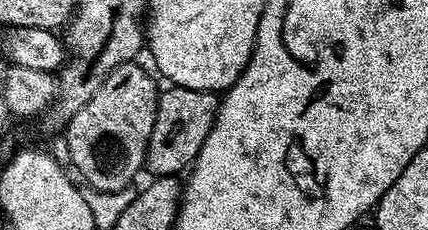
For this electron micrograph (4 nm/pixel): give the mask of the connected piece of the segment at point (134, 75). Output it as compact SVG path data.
M131 61L112 69L100 89L96 89L92 101L65 124L66 151L87 188L122 191L135 182L138 170L143 170L160 91L154 88L155 76L138 65Z

